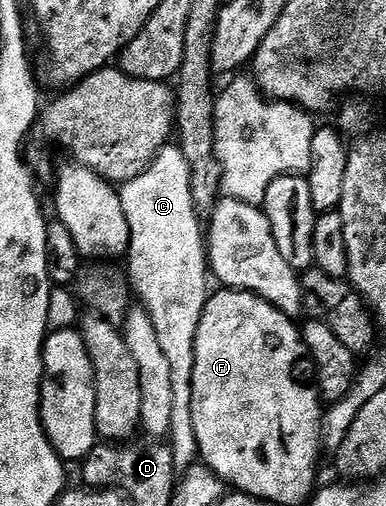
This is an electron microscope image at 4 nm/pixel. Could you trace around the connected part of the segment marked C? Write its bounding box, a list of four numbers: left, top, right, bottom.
[119,145,210,469]

